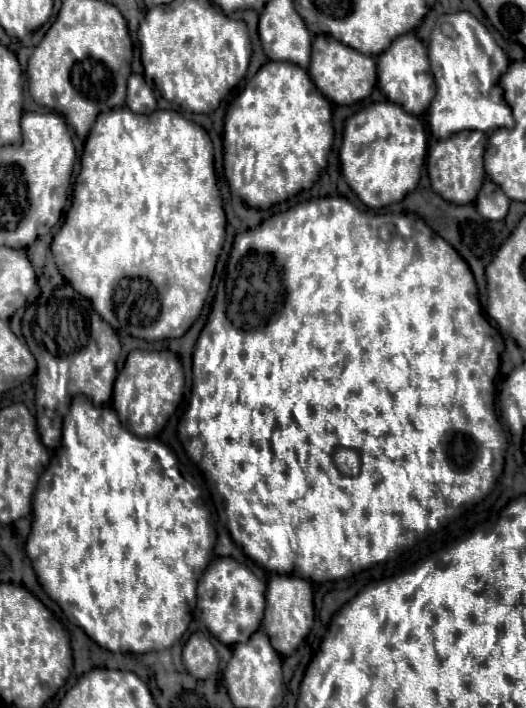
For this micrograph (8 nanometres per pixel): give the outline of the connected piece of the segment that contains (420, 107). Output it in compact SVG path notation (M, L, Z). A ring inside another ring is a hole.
M406 33L398 37L398 41L392 41L390 49L386 49L386 53L378 57L378 85L390 101L402 105L408 113L414 115L426 113L434 97L434 79L432 79L426 47L414 33Z

